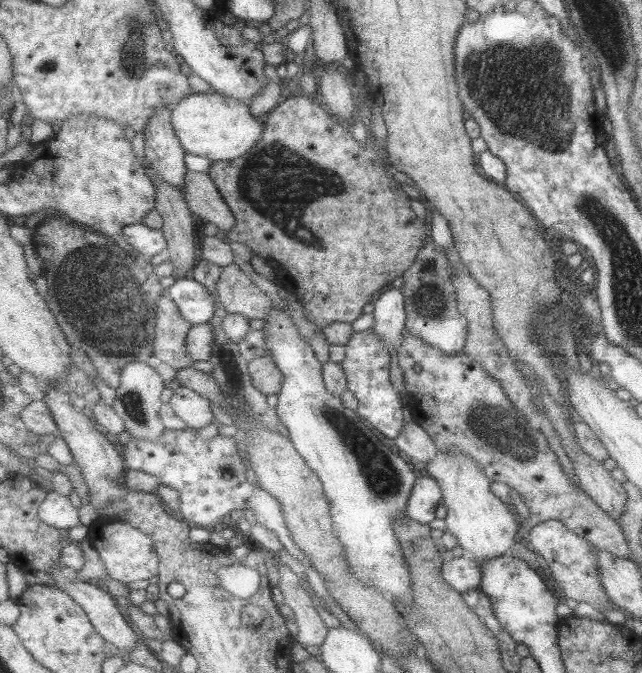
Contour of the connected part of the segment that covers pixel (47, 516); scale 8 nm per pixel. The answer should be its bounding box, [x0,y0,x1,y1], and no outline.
[40,490,81,533]

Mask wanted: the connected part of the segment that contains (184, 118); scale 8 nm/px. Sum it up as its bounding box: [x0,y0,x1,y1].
[171,91,265,160]

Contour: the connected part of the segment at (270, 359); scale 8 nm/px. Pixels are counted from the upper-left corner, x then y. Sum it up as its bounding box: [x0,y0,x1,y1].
[249,354,285,395]

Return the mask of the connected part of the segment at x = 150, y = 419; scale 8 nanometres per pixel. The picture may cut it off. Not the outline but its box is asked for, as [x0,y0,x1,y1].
[112,362,166,440]

